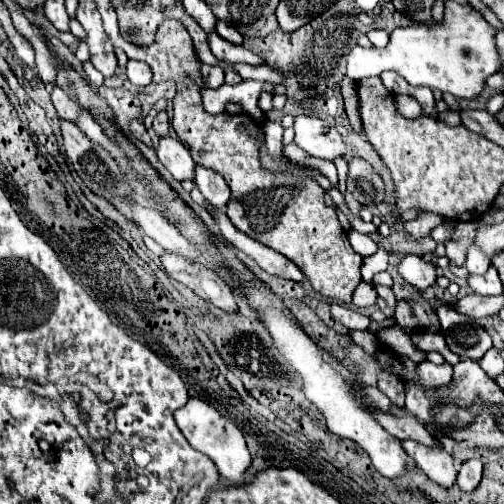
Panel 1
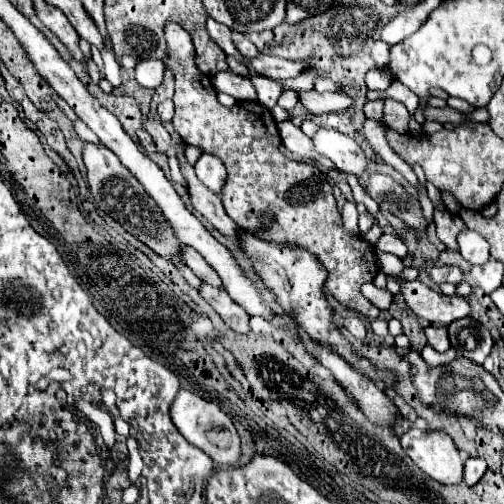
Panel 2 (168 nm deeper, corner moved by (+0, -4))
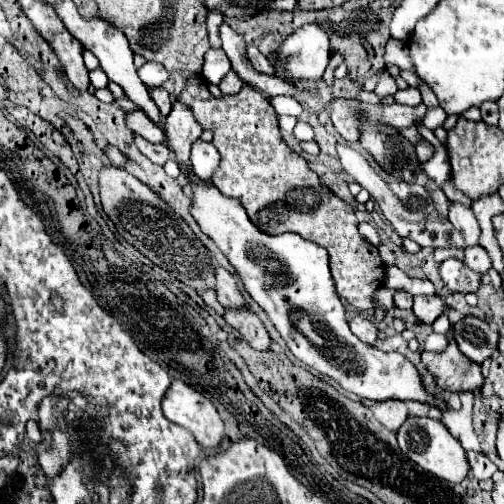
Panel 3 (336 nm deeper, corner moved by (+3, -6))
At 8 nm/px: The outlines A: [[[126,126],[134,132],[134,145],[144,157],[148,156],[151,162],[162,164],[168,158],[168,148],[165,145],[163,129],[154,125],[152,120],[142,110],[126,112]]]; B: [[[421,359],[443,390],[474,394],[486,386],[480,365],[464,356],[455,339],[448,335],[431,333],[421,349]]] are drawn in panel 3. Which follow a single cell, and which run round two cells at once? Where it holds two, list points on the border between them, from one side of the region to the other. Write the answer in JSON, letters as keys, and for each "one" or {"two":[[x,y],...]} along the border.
{"A":{"two":[[135,135],[155,143],[163,142]]},"B":{"two":[[448,336],[445,347],[440,351],[421,350]]}}

